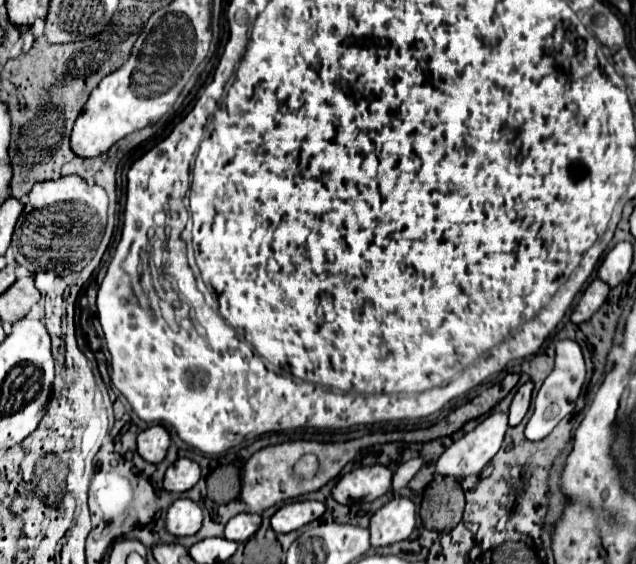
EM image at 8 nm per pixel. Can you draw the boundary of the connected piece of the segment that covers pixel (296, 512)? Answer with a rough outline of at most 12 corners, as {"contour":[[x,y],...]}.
{"contour":[[318,500],[286,504],[272,516],[282,534],[320,518],[326,506]]}

